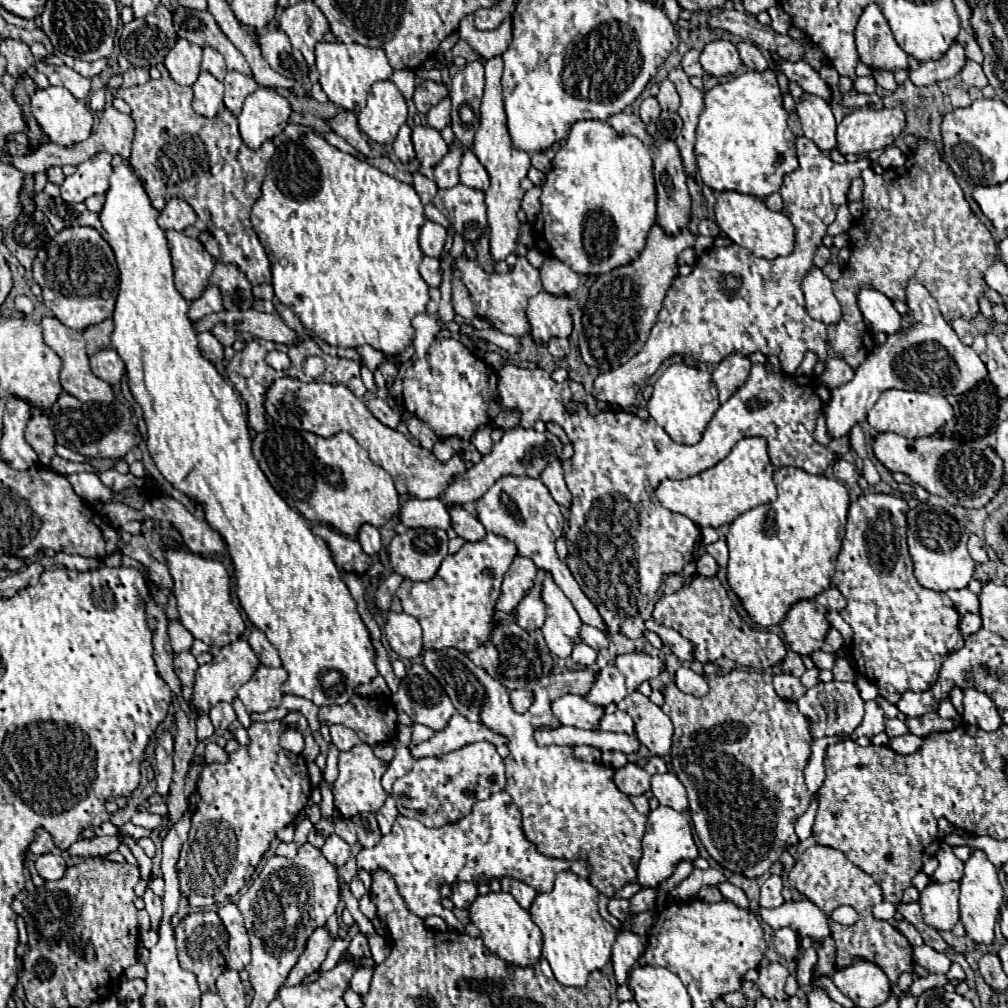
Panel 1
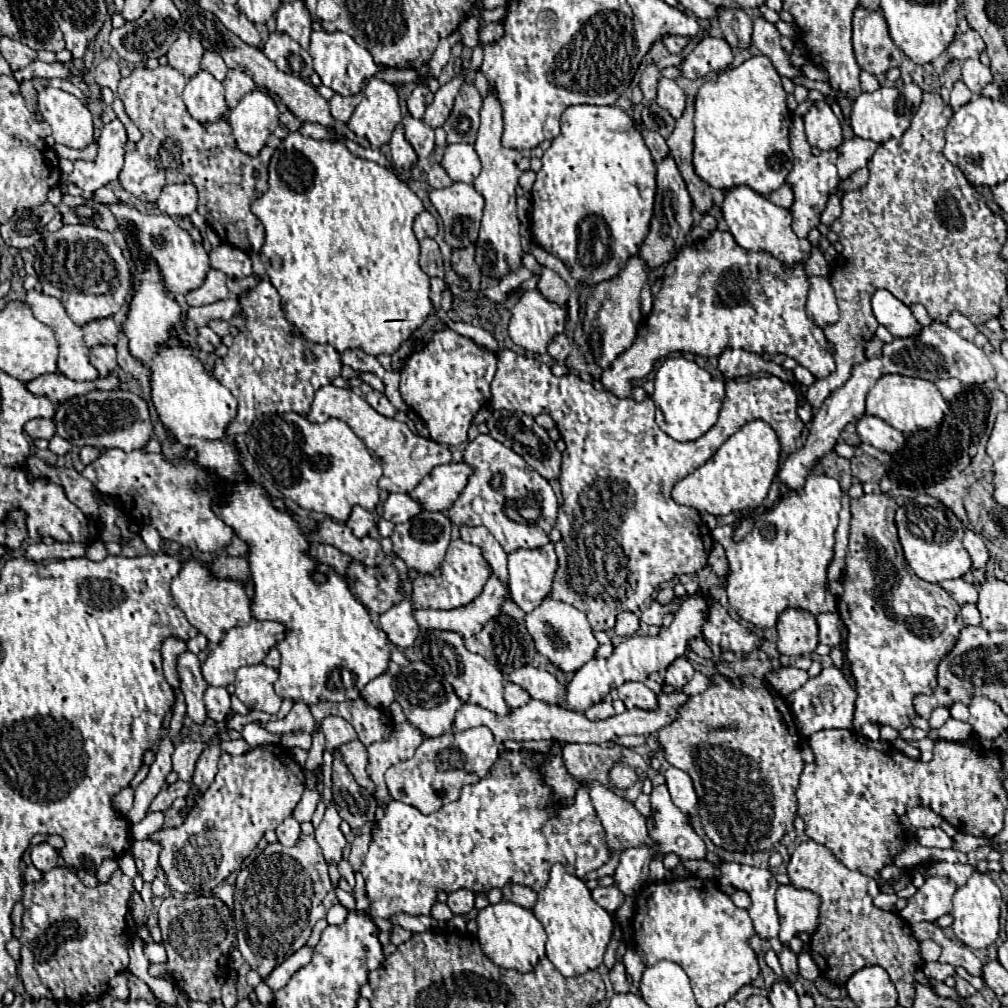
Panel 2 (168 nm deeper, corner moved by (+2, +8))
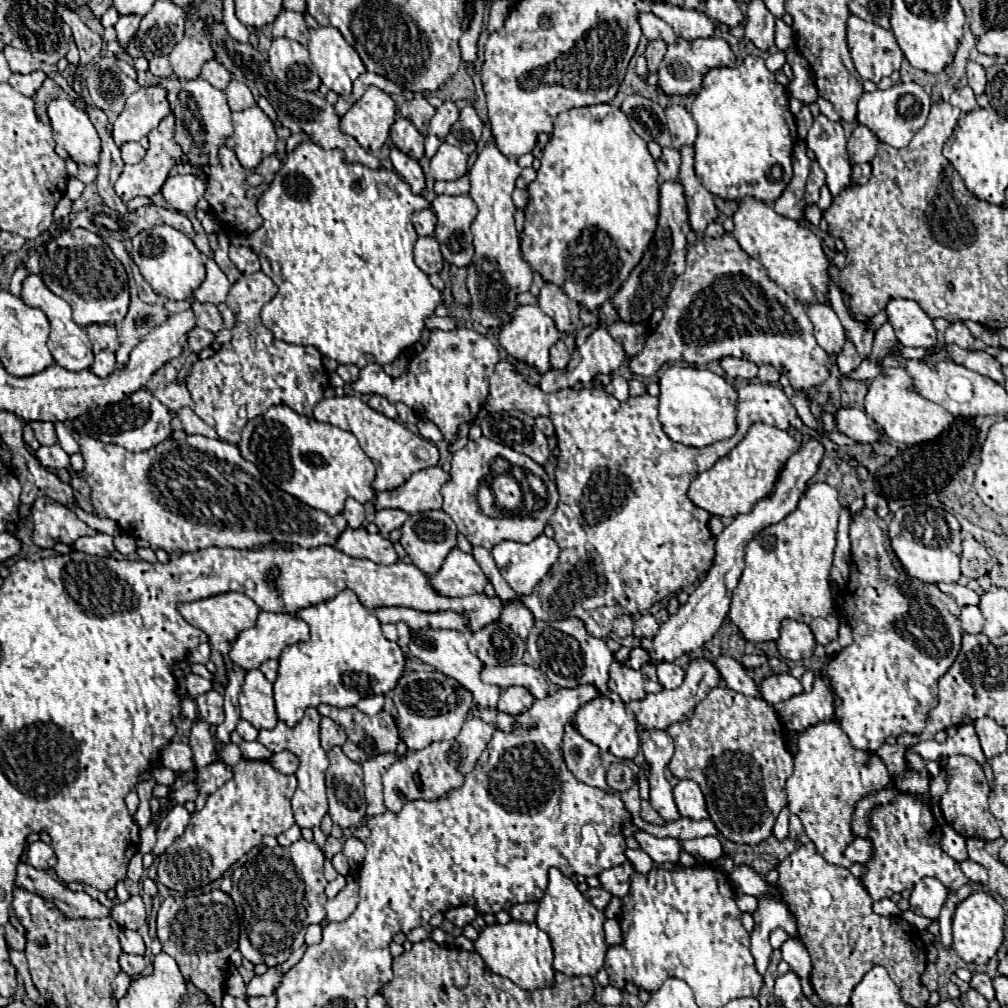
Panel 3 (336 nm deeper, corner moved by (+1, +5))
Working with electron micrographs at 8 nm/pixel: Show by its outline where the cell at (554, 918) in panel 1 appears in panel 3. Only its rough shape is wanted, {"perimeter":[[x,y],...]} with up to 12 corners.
{"perimeter":[[559,869],[537,927],[555,971],[595,977],[607,953],[603,911]]}

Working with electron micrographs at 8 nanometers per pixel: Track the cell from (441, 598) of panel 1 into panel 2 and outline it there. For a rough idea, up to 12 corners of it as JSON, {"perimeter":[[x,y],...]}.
{"perimeter":[[452,540],[440,572],[412,580],[414,610],[454,610],[482,592],[490,564]]}

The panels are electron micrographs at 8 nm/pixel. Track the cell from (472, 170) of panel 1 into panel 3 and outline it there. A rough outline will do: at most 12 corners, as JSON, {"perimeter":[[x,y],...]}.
{"perimeter":[[441,143],[431,177],[455,181],[467,173],[467,155]]}

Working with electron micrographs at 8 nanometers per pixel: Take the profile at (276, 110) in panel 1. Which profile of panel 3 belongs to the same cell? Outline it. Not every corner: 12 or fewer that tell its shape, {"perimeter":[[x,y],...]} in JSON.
{"perimeter":[[259,107],[233,113],[229,147],[245,169],[275,153]]}

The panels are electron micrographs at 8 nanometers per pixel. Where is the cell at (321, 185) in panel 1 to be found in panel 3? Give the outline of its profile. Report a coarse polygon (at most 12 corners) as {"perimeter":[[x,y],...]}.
{"perimeter":[[307,141],[247,237],[275,339],[393,363],[429,201]]}

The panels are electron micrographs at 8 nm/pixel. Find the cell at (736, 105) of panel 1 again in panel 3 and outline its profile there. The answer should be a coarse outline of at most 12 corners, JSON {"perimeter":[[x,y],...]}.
{"perimeter":[[765,59],[703,77],[694,169],[773,205],[793,177],[789,97]]}

